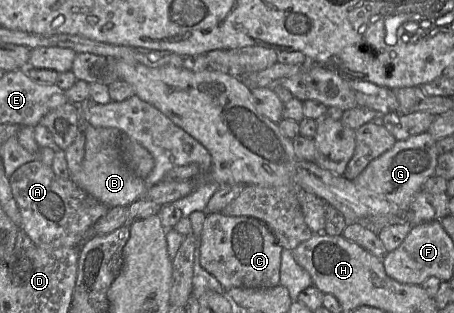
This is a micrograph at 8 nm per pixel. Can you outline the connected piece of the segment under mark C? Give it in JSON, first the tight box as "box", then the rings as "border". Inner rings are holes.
{"box":[199,214,283,290],"border":[[[207,214],[200,236],[199,261],[225,290],[279,285],[282,251],[283,248],[267,225],[254,217]]]}

